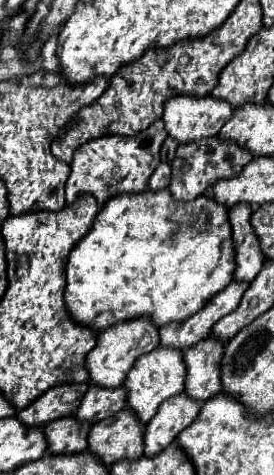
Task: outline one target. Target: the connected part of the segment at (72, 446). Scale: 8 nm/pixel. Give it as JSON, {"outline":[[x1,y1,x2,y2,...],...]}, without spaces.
{"outline":[[74,417,52,421,44,427,44,437,48,443,46,451,52,455,82,453,88,447,88,431,90,423,78,423]]}

